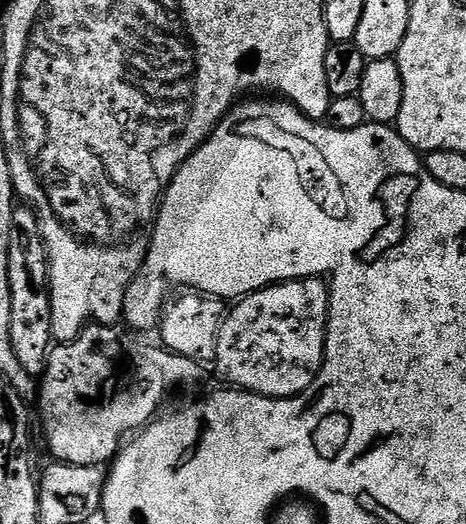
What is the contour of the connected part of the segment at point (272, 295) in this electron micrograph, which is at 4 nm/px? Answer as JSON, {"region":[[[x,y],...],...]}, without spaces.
{"region":[[[320,277],[273,284],[241,298],[227,312],[216,338],[213,368],[229,386],[289,399],[313,383],[324,361],[329,327],[329,286]]]}

